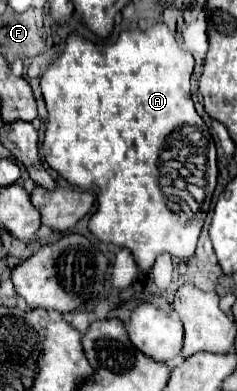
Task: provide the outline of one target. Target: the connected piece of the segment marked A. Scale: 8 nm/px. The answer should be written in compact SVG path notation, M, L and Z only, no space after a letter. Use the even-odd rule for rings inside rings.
M155 23L153 27L149 27L147 31L123 31L119 35L119 39L115 43L109 43L105 47L97 47L91 41L81 39L79 35L69 35L67 43L65 43L65 51L61 53L61 57L57 57L49 69L45 71L45 75L41 77L41 89L43 89L43 99L49 111L49 121L47 121L47 131L45 131L45 139L43 139L43 157L47 161L47 165L51 169L55 169L65 181L69 181L75 187L87 189L87 191L95 191L97 195L97 213L91 215L89 219L89 231L99 239L99 241L107 241L113 243L117 247L125 247L127 251L131 251L135 263L139 269L151 269L157 255L161 253L169 253L181 259L189 259L195 253L195 245L203 227L203 219L205 213L209 211L209 203L211 203L211 195L215 189L215 181L217 181L217 157L215 157L215 143L213 137L205 125L205 121L199 117L199 113L193 107L193 99L189 93L189 77L193 73L193 57L185 51L179 49L173 33L169 31L167 25L163 23ZM165 191L183 191L183 203L201 203L199 213L185 213L185 211L177 211L173 207L173 203L167 199Z

